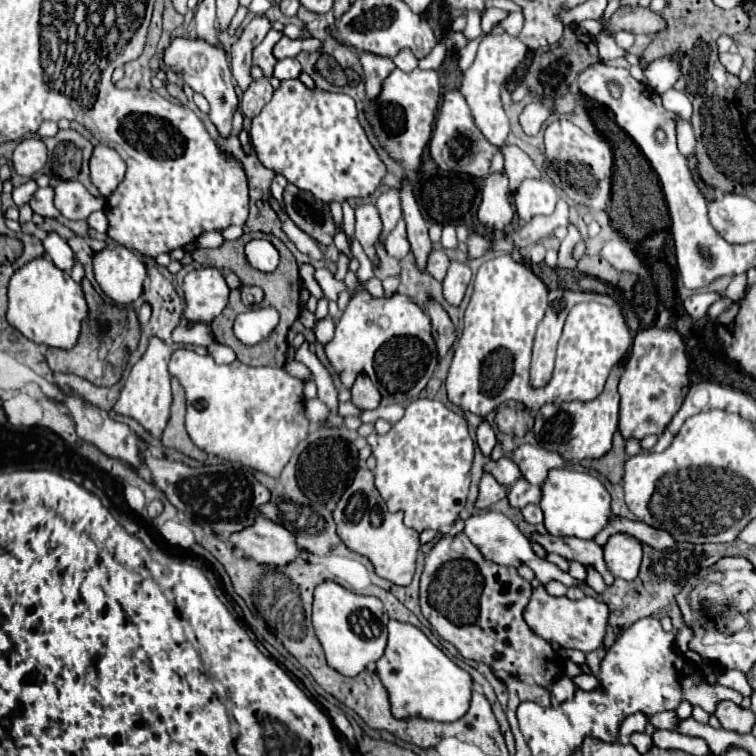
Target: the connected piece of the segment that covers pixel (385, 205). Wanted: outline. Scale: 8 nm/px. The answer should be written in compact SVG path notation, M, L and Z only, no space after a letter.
M382 192L378 202L376 202L380 216L382 216L382 224L384 224L384 232L380 242L384 242L384 236L398 224L398 220L402 218L402 208L400 208L400 194L398 192Z

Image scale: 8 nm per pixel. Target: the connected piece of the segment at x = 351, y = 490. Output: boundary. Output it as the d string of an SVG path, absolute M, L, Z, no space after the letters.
M368 468L356 472L354 482L346 488L332 514L334 522L338 524L338 536L342 542L350 550L366 556L380 578L386 578L398 586L408 586L412 582L416 570L416 554L420 550L418 532L404 526L402 514L390 514L386 510L384 500L374 486L374 474Z

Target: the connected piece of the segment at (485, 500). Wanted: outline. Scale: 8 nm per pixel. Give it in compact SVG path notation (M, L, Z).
M484 472L478 484L478 498L476 498L476 508L478 510L486 510L492 504L496 504L498 500L506 498L506 488L500 486L496 482L496 478L492 478L490 472Z

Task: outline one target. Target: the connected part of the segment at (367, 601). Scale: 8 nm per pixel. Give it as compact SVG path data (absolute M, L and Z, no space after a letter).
M332 580L322 582L314 590L312 624L324 646L328 666L344 676L360 674L370 662L376 662L384 654L388 618L382 612L382 602L374 596L354 594Z

